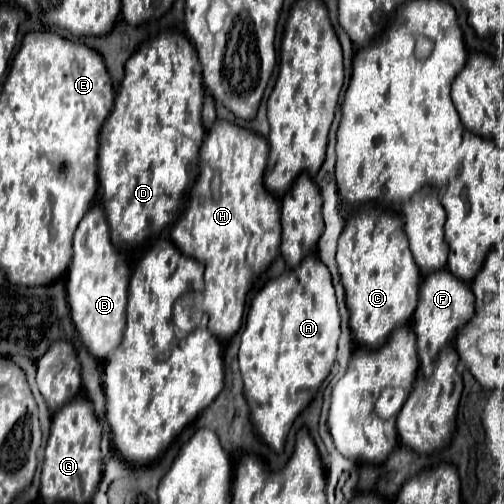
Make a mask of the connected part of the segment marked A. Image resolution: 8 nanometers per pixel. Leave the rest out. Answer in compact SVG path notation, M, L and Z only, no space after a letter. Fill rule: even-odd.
M315 252L307 254L299 266L287 268L281 276L265 282L265 286L251 298L245 332L241 334L239 348L239 368L245 384L247 404L251 410L251 420L255 430L273 450L283 450L285 438L291 430L297 414L309 404L317 388L329 374L339 340L339 308L335 302L335 290L331 284L331 274L327 266L319 260Z

